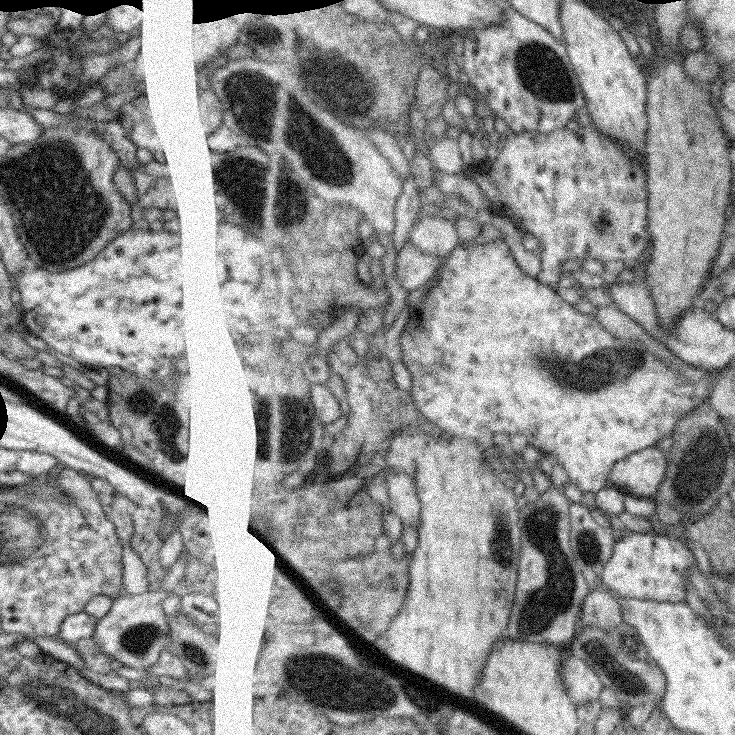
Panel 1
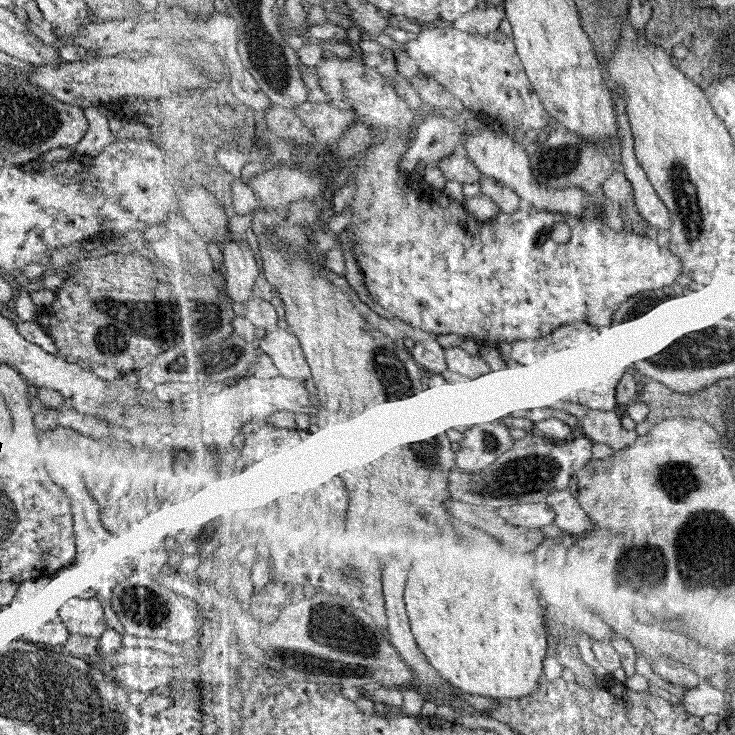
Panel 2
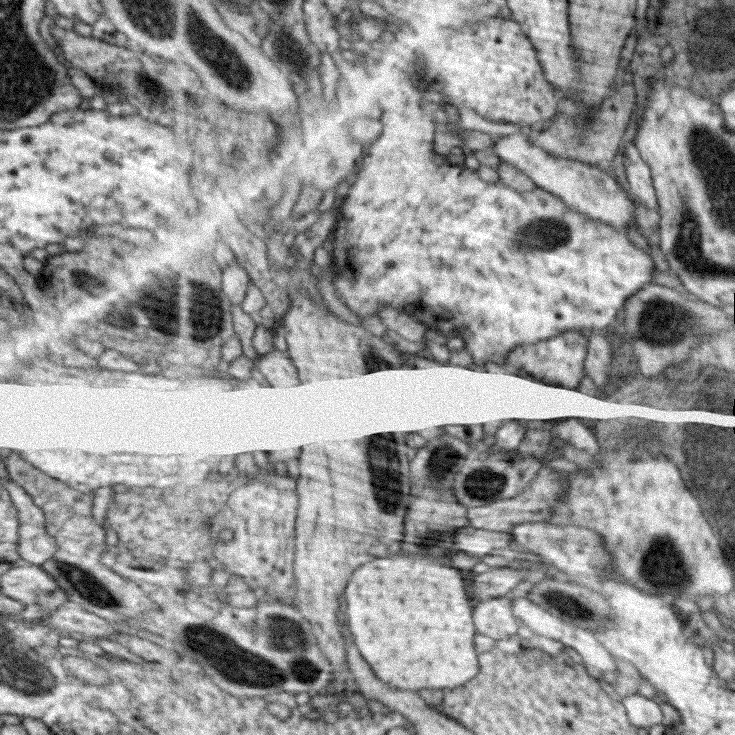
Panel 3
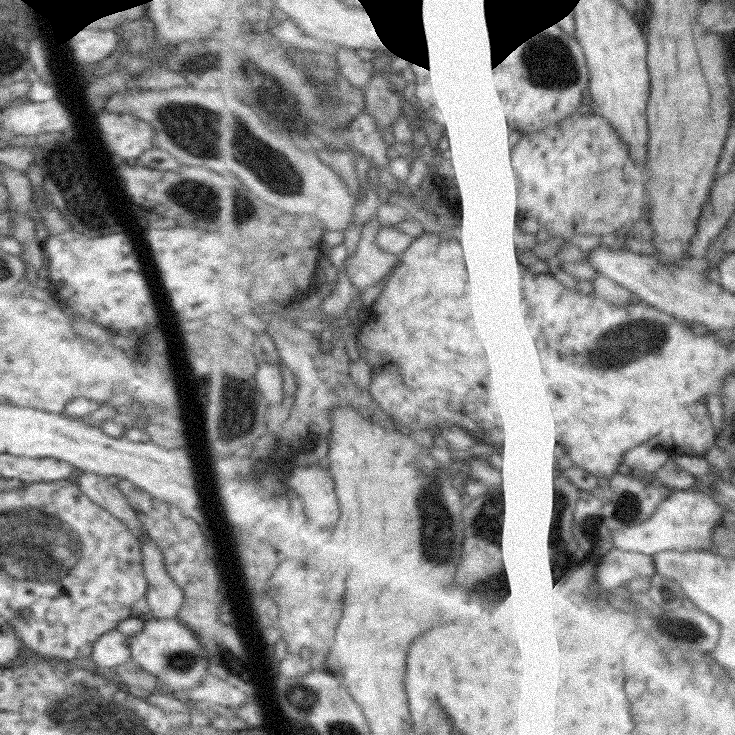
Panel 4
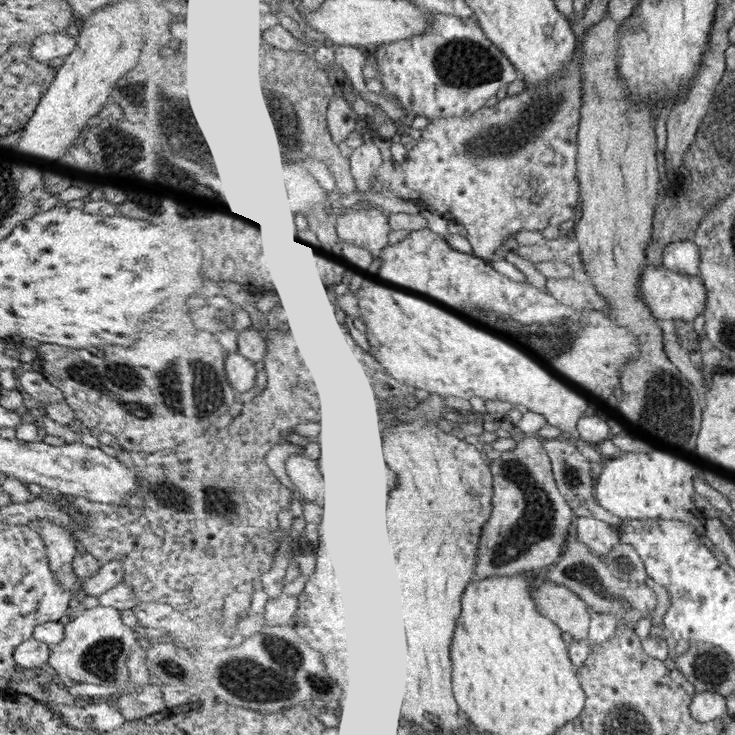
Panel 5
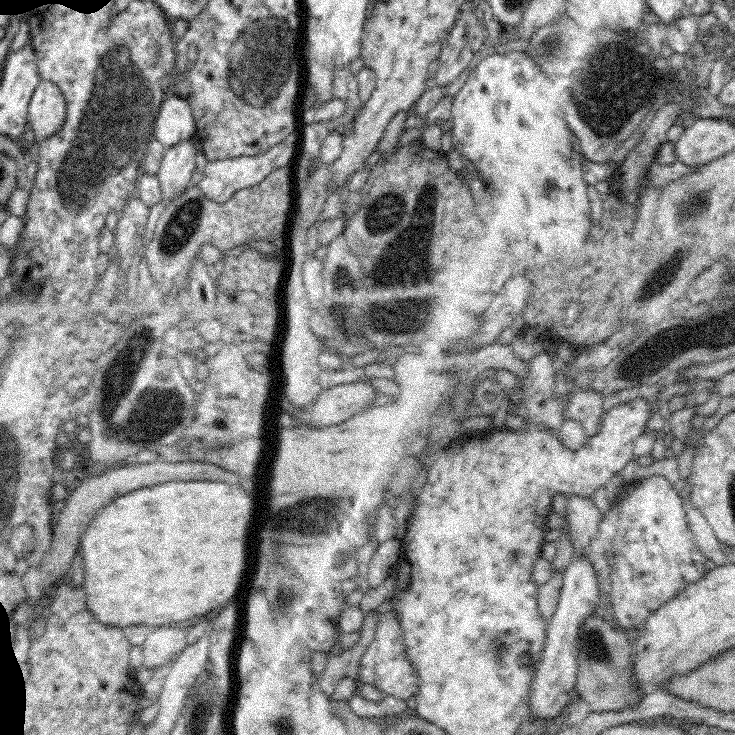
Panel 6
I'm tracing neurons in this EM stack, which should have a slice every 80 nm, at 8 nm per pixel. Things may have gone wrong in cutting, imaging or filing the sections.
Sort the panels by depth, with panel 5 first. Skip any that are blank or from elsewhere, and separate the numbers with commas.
5, 1, 4, 3, 6, 2

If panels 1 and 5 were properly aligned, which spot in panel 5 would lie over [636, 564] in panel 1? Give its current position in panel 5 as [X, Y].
[627, 481]

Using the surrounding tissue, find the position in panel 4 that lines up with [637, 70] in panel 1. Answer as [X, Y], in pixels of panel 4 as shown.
[638, 33]

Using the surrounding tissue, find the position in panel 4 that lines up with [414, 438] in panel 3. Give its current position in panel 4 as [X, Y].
[472, 479]

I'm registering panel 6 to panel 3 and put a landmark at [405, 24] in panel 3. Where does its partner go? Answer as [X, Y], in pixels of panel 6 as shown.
[691, 454]

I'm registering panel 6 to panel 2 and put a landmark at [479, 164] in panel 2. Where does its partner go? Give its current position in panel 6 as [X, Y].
[572, 560]

